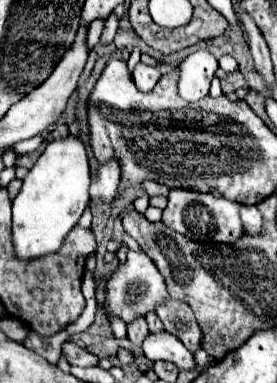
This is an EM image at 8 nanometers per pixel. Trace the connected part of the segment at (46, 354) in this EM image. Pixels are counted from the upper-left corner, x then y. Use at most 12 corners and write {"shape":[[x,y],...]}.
{"shape":[[31,332],[25,344],[51,364],[61,356],[63,334],[47,338]]}

